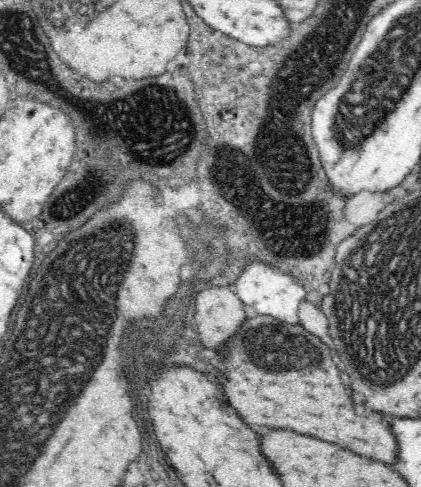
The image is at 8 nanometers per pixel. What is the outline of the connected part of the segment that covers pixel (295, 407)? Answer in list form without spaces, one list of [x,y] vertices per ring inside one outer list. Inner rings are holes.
[[[248,314],[248,320],[240,328],[238,336],[234,336],[234,344],[230,344],[230,352],[226,352],[226,356],[220,356],[220,360],[226,364],[228,370],[228,374],[224,376],[226,398],[244,416],[246,424],[266,424],[282,430],[294,430],[298,434],[308,434],[338,444],[346,450],[370,456],[374,460],[390,464],[396,462],[398,442],[390,430],[390,422],[384,418],[382,412],[370,412],[368,426],[366,418],[356,414],[356,408],[342,384],[338,356],[334,356],[334,348],[318,348],[314,336],[300,322],[288,324],[284,320],[276,320],[270,316]]]

